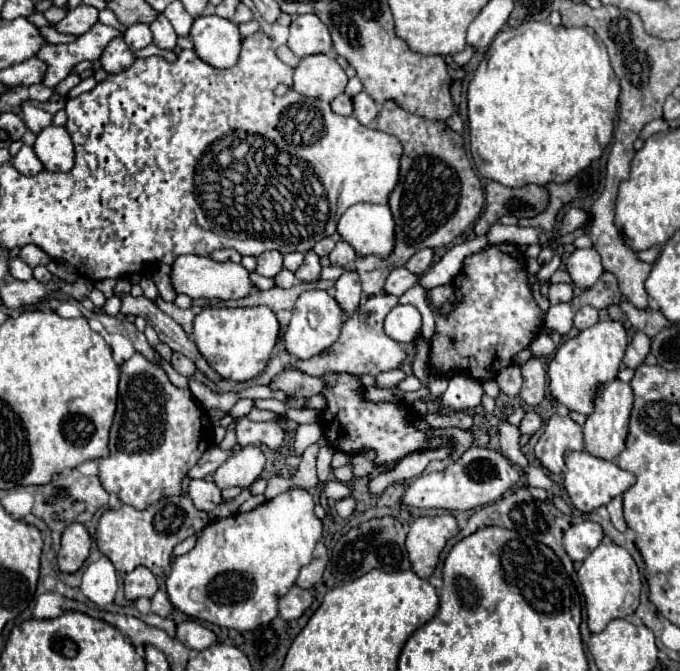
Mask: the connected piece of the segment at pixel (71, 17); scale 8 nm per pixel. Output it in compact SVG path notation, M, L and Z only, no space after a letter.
M78 5L74 11L70 11L60 23L54 25L56 31L66 35L82 35L86 33L94 23L98 21L98 11L90 5Z

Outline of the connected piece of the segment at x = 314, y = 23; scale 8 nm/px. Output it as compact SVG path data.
M296 15L290 23L288 47L298 57L328 53L332 47L328 27L316 15Z

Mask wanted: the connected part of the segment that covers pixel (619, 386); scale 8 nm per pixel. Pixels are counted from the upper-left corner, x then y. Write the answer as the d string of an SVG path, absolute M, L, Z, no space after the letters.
M620 379L602 383L594 399L594 413L588 415L584 423L584 449L594 457L614 461L626 447L630 409L632 409L632 387L628 383Z

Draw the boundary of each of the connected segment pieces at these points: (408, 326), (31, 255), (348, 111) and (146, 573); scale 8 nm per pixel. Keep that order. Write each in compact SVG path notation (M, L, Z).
M396 305L384 319L384 331L398 343L412 343L422 327L422 317L412 305Z
M26 245L26 247L22 247L20 253L18 253L18 257L20 257L22 261L26 261L30 267L48 265L48 261L50 261L50 257L48 257L40 247L36 247L36 245Z
M338 95L332 101L332 111L338 115L352 115L352 99L348 95Z
M136 567L132 573L124 575L126 599L134 601L138 597L152 597L158 591L158 581L146 567Z

